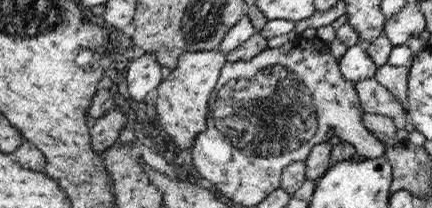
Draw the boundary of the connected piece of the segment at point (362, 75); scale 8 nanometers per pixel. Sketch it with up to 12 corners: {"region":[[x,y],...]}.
{"region":[[357,44],[346,47],[338,71],[348,83],[373,78],[372,59]]}

